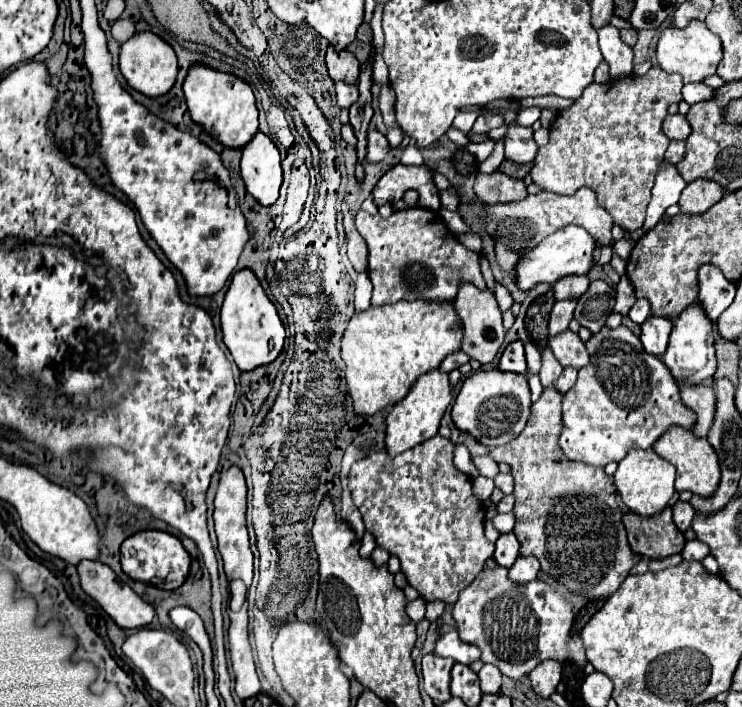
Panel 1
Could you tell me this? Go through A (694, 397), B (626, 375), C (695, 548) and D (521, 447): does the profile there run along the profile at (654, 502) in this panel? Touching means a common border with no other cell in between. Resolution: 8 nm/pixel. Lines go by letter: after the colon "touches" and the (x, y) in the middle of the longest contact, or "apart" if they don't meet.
A: apart
B: touches (633, 449)
C: apart
D: touches (614, 484)

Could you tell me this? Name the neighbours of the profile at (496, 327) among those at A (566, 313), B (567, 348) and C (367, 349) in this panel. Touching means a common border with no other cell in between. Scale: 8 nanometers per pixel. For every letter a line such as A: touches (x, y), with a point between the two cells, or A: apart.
A: apart
B: apart
C: touches (460, 321)

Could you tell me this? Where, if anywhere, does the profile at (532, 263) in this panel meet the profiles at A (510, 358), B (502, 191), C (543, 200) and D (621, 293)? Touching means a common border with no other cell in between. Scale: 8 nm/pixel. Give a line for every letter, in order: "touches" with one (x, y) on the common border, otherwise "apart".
A: apart
B: apart
C: touches (553, 233)
D: apart

